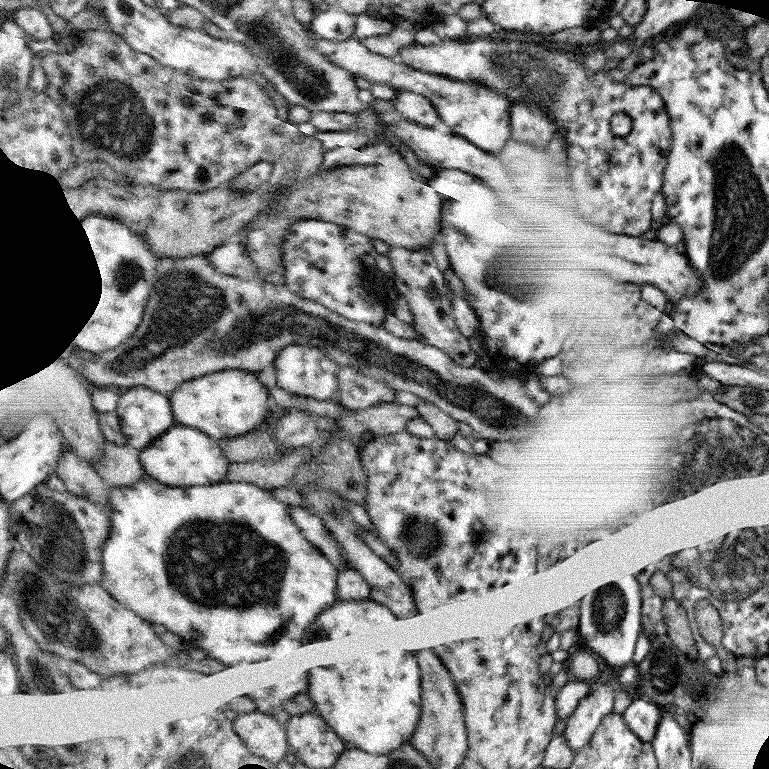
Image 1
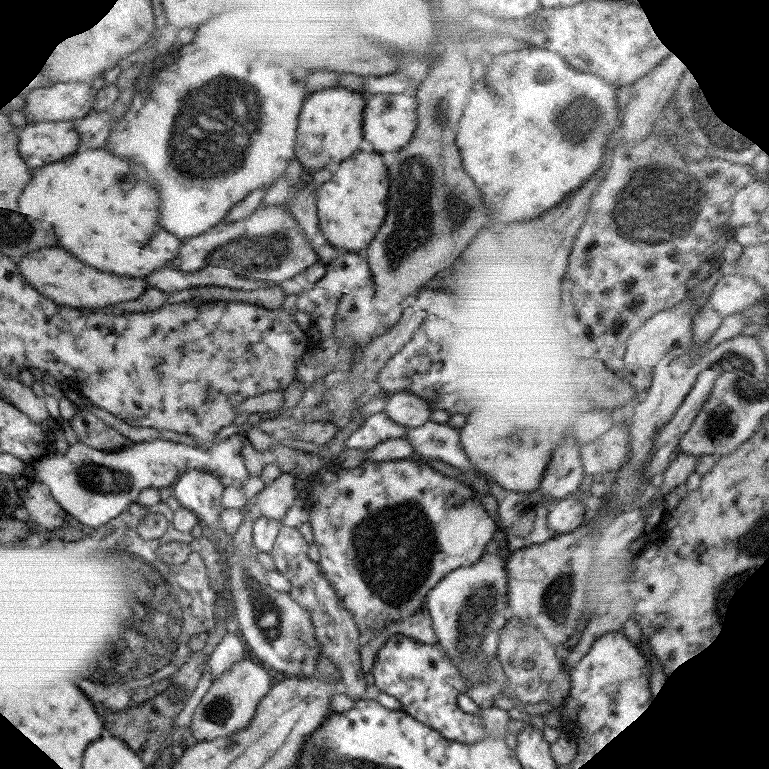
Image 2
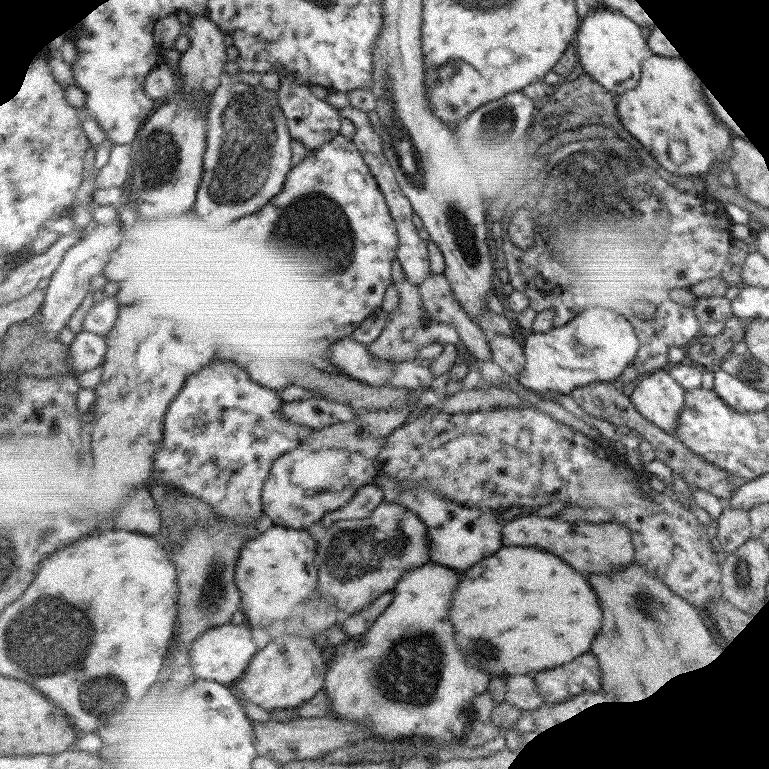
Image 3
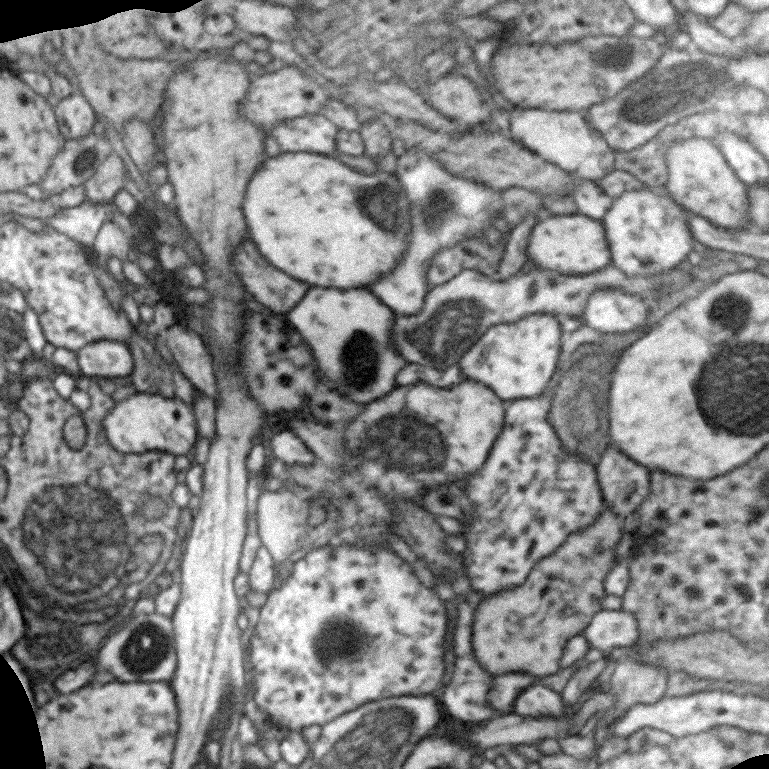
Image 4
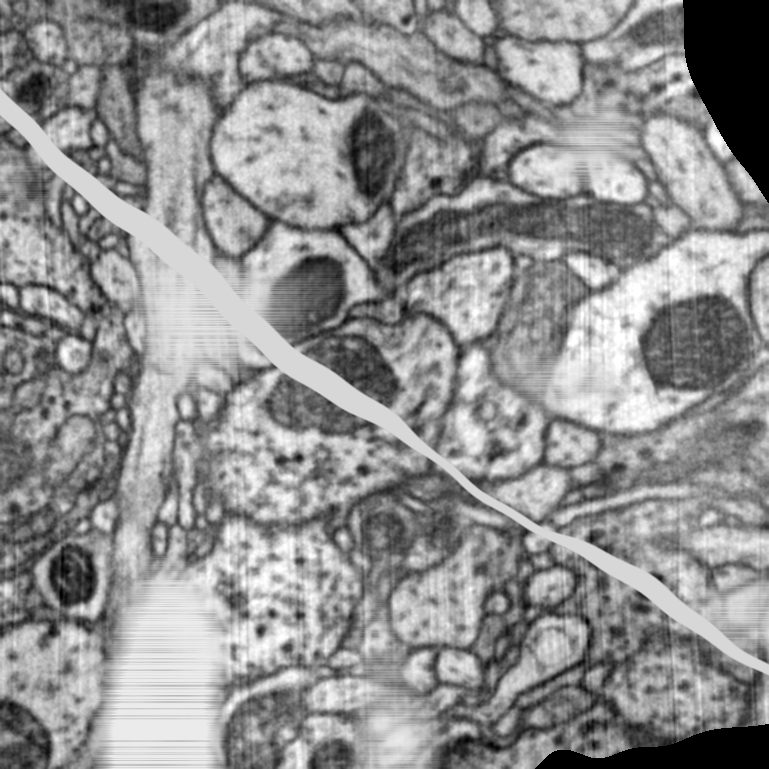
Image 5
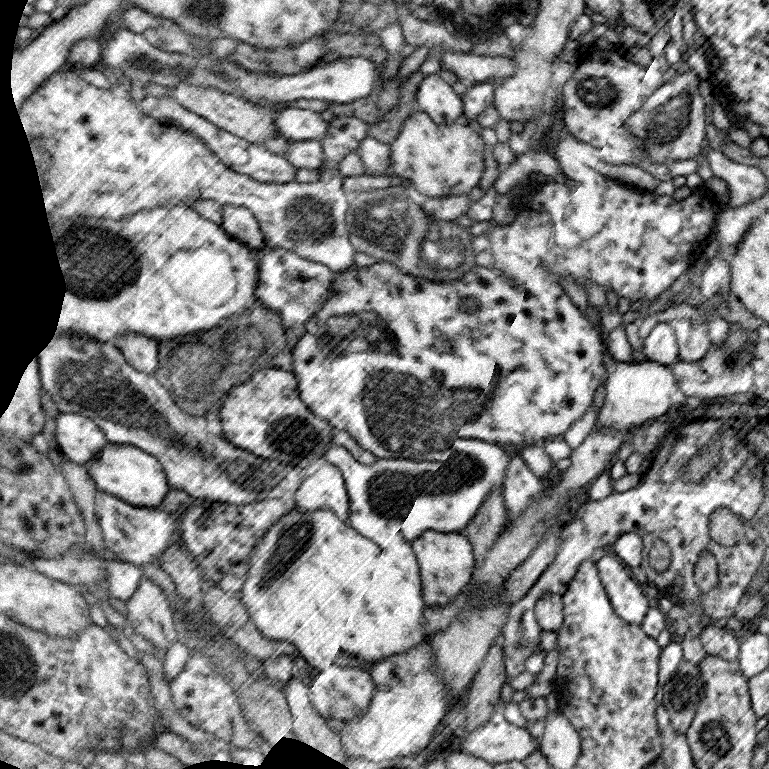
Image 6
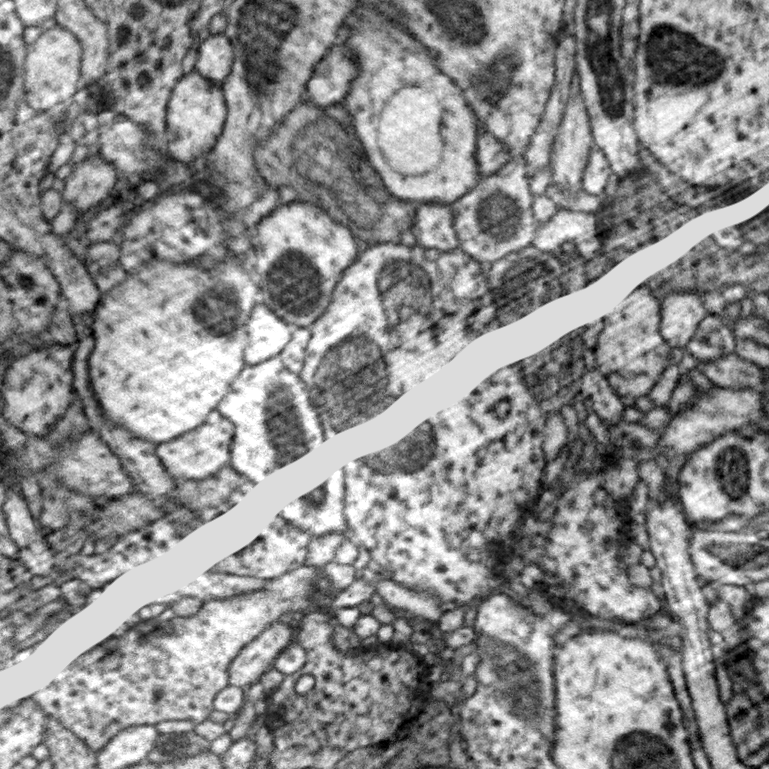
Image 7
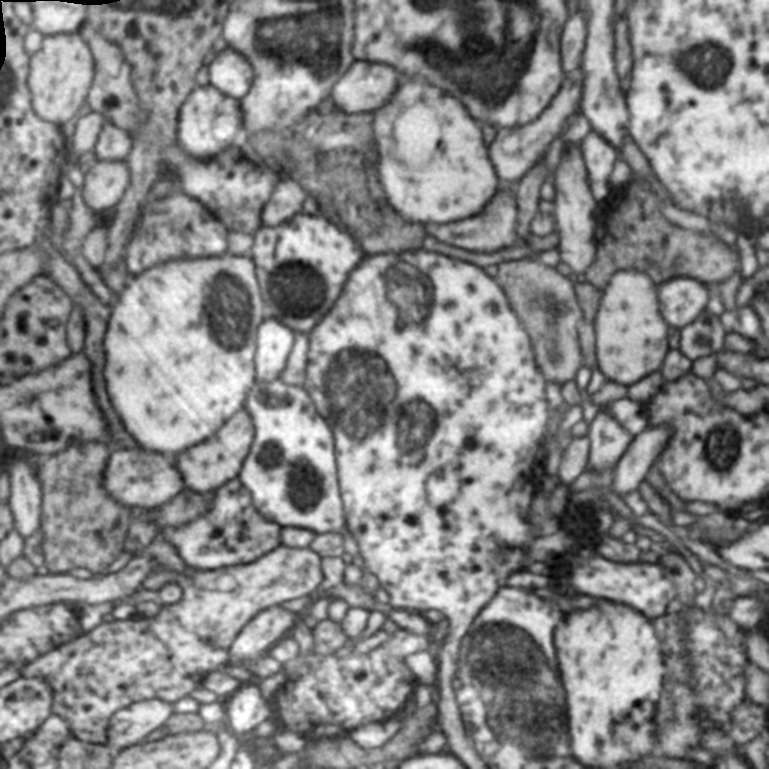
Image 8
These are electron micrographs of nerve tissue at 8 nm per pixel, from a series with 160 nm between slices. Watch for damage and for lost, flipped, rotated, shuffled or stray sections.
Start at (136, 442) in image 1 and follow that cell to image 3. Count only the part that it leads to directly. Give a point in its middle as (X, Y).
(222, 652)

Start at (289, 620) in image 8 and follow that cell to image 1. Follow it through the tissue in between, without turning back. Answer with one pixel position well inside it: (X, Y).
(581, 726)

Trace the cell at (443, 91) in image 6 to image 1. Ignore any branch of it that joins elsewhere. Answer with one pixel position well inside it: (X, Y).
(416, 107)

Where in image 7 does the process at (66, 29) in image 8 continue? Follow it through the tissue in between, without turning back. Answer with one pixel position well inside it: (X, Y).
(38, 2)

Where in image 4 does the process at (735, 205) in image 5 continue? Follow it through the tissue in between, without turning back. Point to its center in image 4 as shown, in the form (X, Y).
(700, 182)

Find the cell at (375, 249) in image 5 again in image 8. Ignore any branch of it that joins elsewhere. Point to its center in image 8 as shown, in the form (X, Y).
(276, 341)

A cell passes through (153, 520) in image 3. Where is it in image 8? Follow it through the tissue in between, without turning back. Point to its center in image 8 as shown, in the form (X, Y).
(516, 152)

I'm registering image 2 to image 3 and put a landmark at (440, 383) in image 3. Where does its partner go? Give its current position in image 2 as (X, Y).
(250, 428)

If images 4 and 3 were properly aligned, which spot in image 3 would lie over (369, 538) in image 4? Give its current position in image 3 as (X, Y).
(333, 341)

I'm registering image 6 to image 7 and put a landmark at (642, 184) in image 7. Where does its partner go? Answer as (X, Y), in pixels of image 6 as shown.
(316, 78)

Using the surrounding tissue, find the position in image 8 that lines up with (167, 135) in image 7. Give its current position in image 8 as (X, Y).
(178, 152)

